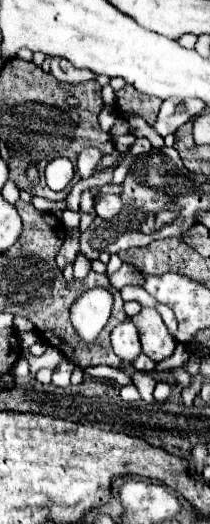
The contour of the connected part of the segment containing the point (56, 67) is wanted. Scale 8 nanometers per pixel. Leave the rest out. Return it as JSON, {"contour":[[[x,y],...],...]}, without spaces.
{"contour":[[[51,58],[51,74],[67,84],[79,84],[79,82],[87,82],[93,80],[95,74],[89,70],[79,70],[75,68],[69,60],[65,60],[65,68],[61,66],[61,58]]]}

